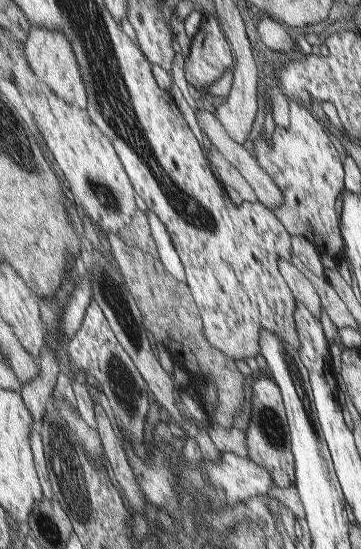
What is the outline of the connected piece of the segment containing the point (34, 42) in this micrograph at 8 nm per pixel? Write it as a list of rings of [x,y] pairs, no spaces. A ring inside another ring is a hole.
[[[34,25],[26,39],[25,52],[28,65],[40,77],[40,81],[44,81],[52,91],[56,91],[64,101],[89,111],[87,87],[80,71],[80,64],[76,61],[76,53],[72,49],[70,39],[62,31],[52,31],[52,29]]]

